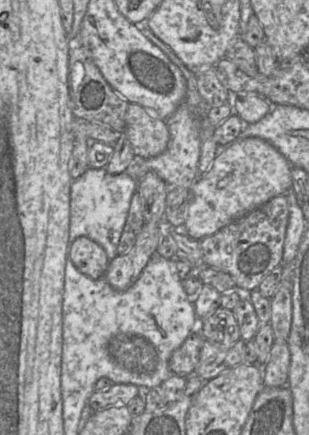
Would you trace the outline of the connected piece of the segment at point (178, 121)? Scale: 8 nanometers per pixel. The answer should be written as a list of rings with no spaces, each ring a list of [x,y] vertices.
[[[145,23],[140,25],[142,33],[180,69],[186,80],[186,97],[178,106],[175,112],[165,121],[169,130],[169,141],[167,149],[162,154],[149,159],[139,159],[134,157],[130,167],[125,171],[135,180],[142,178],[147,172],[156,173],[169,188],[187,188],[190,189],[198,179],[198,164],[201,153],[201,140],[199,131],[198,115],[205,114],[205,106],[197,90],[196,74],[190,71],[181,59],[172,51],[172,49],[156,37]]]

